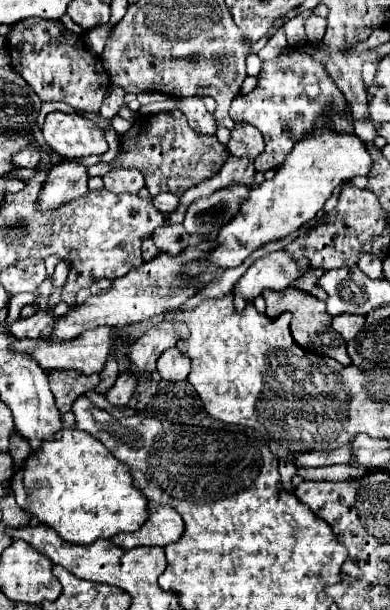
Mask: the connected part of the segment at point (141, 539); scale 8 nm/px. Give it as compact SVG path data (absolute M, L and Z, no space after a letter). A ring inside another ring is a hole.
M157 504L157 508L151 510L147 524L141 526L137 532L129 534L117 534L111 540L119 548L135 548L135 546L167 546L171 542L177 542L185 532L183 518L177 510L165 504Z

